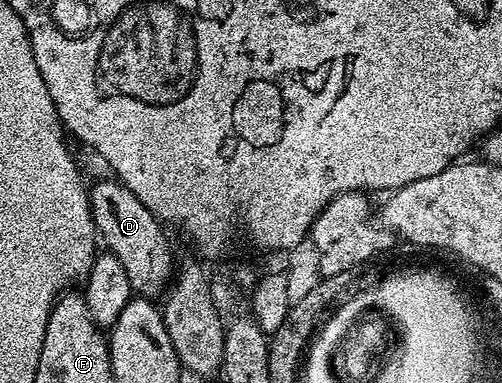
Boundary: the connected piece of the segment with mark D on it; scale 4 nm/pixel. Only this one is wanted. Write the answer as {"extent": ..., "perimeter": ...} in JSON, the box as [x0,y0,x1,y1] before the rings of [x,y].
{"extent":[88,177,174,300],"perimeter":[[[112,177],[107,178],[102,180],[101,183],[91,184],[88,193],[92,220],[96,226],[99,242],[103,246],[105,243],[108,246],[105,247],[107,254],[118,257],[118,261],[126,268],[126,277],[130,277],[133,292],[145,299],[155,300],[167,292],[174,278],[172,243],[168,240],[167,233],[164,232],[167,231],[165,224],[161,223],[154,213],[150,213],[150,209],[146,209],[146,205],[142,205],[142,201],[138,201],[138,197],[134,197],[134,193],[130,193],[130,189],[126,189],[123,183]]]}

